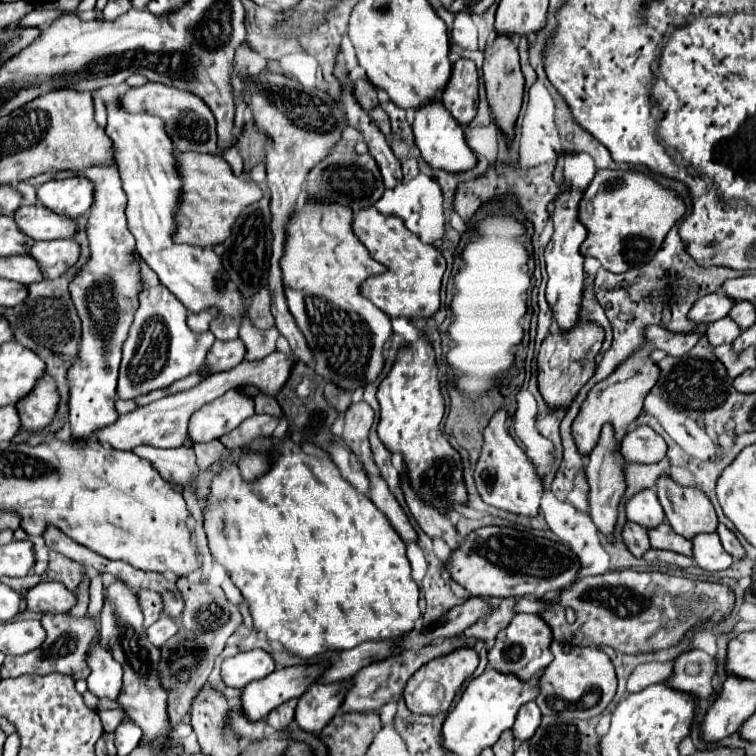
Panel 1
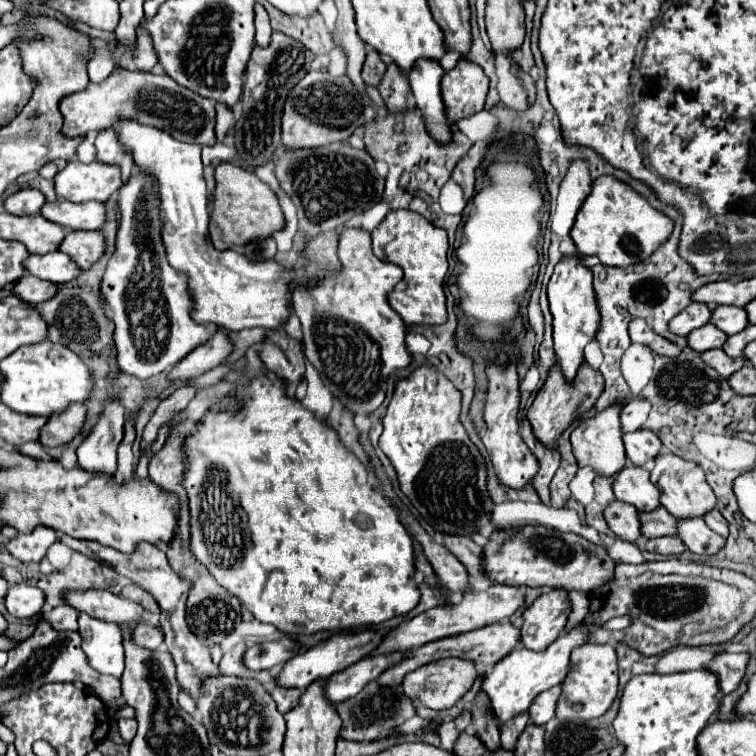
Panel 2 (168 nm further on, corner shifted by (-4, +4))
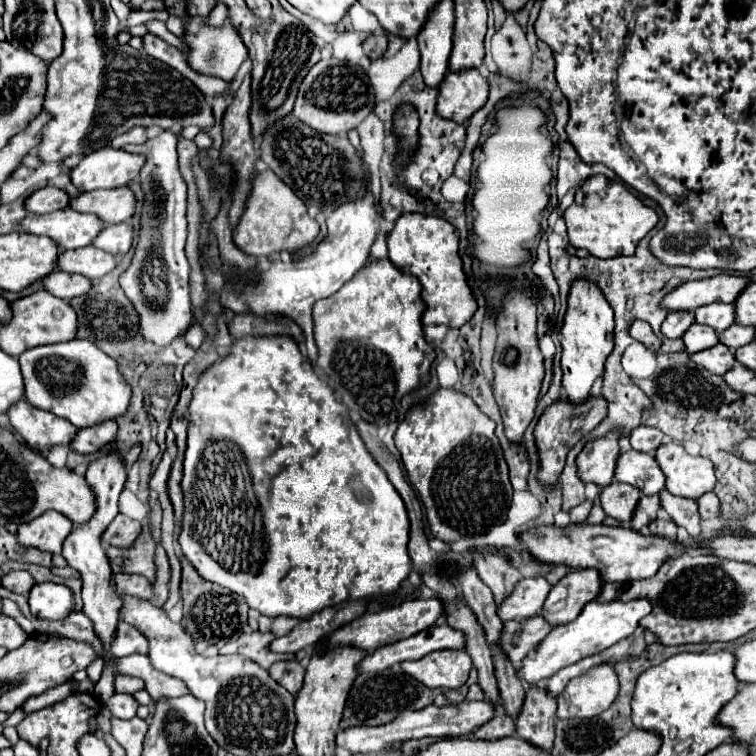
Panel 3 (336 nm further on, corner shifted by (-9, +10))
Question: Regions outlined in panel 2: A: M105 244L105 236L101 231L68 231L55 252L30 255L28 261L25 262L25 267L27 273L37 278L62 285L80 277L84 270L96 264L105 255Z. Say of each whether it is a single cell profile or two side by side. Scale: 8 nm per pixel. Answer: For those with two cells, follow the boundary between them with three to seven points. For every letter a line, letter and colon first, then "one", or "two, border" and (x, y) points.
A: two, border (57, 249), (66, 253), (83, 270)

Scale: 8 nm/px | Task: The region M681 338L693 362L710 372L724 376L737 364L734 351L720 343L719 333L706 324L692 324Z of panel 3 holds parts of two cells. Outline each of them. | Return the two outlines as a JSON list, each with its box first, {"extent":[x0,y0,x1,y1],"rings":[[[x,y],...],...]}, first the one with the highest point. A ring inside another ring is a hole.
[{"extent":[681,323,720,355],"rings":[[[699,323],[692,324],[681,338],[686,351],[691,355],[720,343],[719,333],[714,328]]]},{"extent":[690,343,737,376],"rings":[[[722,343],[701,350],[701,352],[695,352],[690,355],[690,358],[696,365],[702,366],[706,370],[710,370],[710,372],[718,373],[719,376],[724,376],[728,370],[737,364],[734,351]]]}]

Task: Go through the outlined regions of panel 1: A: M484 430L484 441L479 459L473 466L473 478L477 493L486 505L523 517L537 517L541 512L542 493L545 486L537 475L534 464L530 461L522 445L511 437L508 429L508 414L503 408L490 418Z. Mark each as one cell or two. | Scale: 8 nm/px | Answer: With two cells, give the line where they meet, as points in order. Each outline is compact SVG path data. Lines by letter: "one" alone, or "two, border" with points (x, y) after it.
A: one

